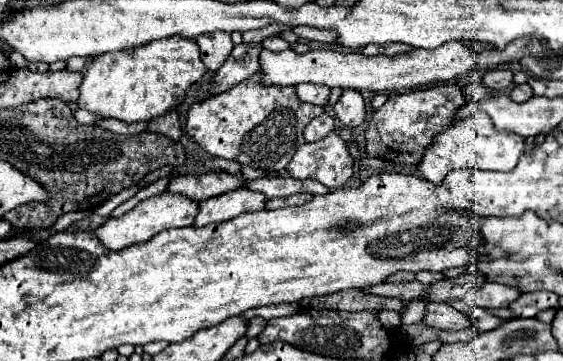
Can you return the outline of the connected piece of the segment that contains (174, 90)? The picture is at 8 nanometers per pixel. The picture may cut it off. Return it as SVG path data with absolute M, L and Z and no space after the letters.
M171 36L171 40L153 40L135 52L111 52L89 60L83 74L79 108L117 118L121 122L149 122L171 110L177 110L189 88L205 74L195 40Z

